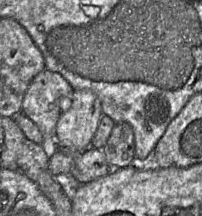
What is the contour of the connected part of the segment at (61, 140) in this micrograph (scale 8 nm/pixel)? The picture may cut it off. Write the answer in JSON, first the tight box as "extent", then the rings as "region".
{"extent":[56,90,102,154],"region":[[[74,90],[70,107],[56,125],[58,147],[76,154],[89,148],[102,114],[101,101],[93,91]]]}

